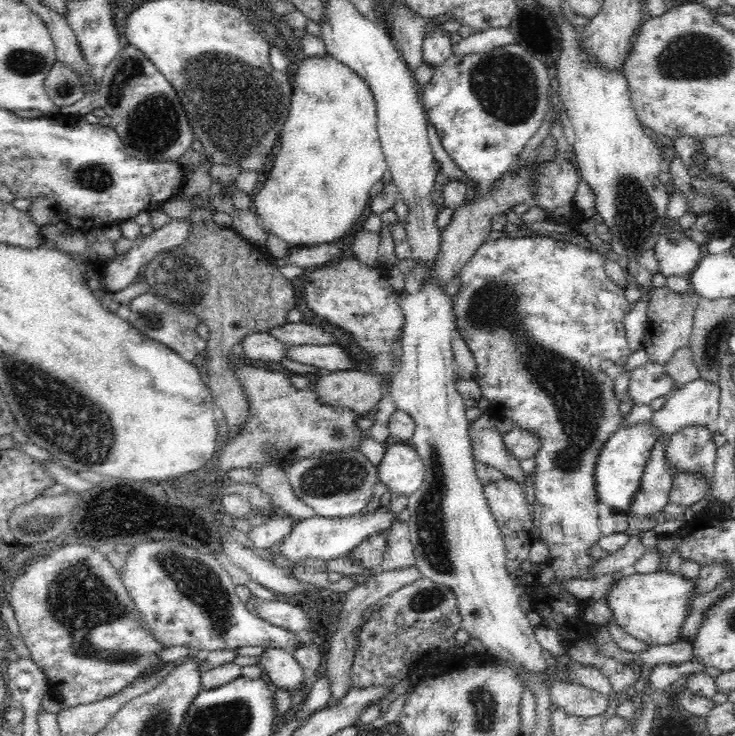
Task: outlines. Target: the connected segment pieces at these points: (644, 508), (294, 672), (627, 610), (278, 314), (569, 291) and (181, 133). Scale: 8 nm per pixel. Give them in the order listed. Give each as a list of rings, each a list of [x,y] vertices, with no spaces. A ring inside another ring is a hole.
[[[662,436],[656,442],[656,446],[652,448],[648,466],[646,466],[644,476],[642,476],[642,484],[636,492],[632,506],[626,511],[627,513],[639,518],[648,517],[662,511],[670,502],[673,475],[667,470],[665,460],[668,440]]]
[[[266,646],[261,655],[260,667],[278,689],[289,690],[291,695],[296,694],[302,682],[305,681],[308,686],[311,682],[305,678],[302,665],[292,654],[281,648]]]
[[[652,572],[632,574],[616,580],[607,590],[605,597],[612,611],[613,622],[624,632],[650,645],[669,645],[678,639],[686,639],[685,629],[688,614],[687,598],[691,596],[696,580],[686,580],[681,572],[672,574]]]
[[[202,207],[190,211],[187,219],[194,229],[192,234],[188,234],[188,238],[182,244],[157,254],[143,267],[140,279],[148,284],[150,293],[168,304],[178,305],[181,310],[193,312],[208,327],[204,360],[204,365],[208,368],[207,385],[218,413],[224,415],[229,430],[237,432],[247,421],[248,399],[242,384],[232,379],[228,360],[230,350],[249,334],[267,332],[275,326],[286,324],[288,312],[296,306],[296,294],[292,288],[292,281],[278,271],[280,262],[276,261],[267,249],[259,249],[248,243],[232,227],[218,227],[212,216],[212,211]]]
[[[556,234],[551,236],[526,236],[524,238],[503,238],[498,242],[486,241],[482,243],[478,250],[468,259],[468,262],[462,267],[459,272],[461,287],[458,296],[456,296],[453,304],[453,314],[455,326],[460,332],[461,337],[465,340],[472,356],[476,361],[477,382],[482,392],[481,397],[488,400],[489,408],[487,416],[489,419],[494,418],[510,418],[513,421],[513,427],[516,429],[532,431],[536,433],[540,439],[540,450],[536,453],[536,468],[534,468],[533,483],[535,487],[536,500],[532,508],[533,512],[533,534],[536,538],[543,540],[549,548],[549,558],[546,562],[555,573],[556,581],[550,585],[537,585],[532,588],[532,608],[538,611],[541,616],[541,624],[552,628],[559,634],[560,640],[566,646],[580,640],[582,636],[590,634],[591,625],[583,620],[582,610],[586,608],[583,602],[572,596],[565,588],[563,582],[570,579],[582,578],[584,580],[594,580],[594,575],[590,571],[590,566],[596,564],[596,560],[588,555],[588,549],[597,544],[597,540],[602,536],[598,529],[598,511],[597,505],[598,495],[596,495],[596,478],[595,468],[596,462],[600,456],[600,450],[604,448],[604,444],[608,442],[612,434],[619,430],[623,422],[623,416],[620,413],[620,401],[614,395],[612,378],[609,378],[606,373],[602,371],[602,362],[604,360],[612,360],[616,364],[623,366],[624,362],[630,354],[631,350],[628,348],[627,336],[625,333],[624,319],[626,314],[632,310],[633,304],[630,303],[624,296],[625,289],[622,286],[616,285],[610,281],[610,277],[604,271],[604,256],[598,251],[591,250],[584,245],[570,237],[563,237]]]
[[[128,45],[116,55],[116,58],[102,72],[99,90],[94,95],[86,95],[79,102],[70,104],[70,106],[62,106],[60,112],[68,116],[83,117],[94,107],[103,108],[106,116],[110,118],[109,126],[116,131],[124,143],[125,151],[141,161],[170,162],[170,160],[178,160],[188,148],[191,148],[194,135],[186,118],[183,104],[178,99],[178,93],[172,89],[168,79],[149,58],[146,58],[144,53],[141,53],[136,47]]]

